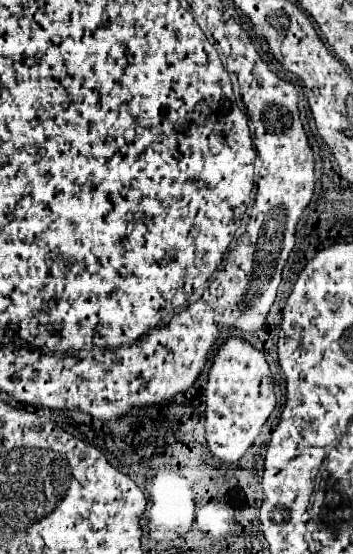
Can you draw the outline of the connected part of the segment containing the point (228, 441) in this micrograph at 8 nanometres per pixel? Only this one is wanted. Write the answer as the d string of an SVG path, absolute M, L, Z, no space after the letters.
M230 336L224 344L218 346L210 372L208 372L208 384L206 384L206 440L210 452L226 462L238 462L244 452L254 444L256 436L260 434L260 428L268 420L270 412L276 406L274 398L274 384L272 384L272 374L266 362L266 356L262 350L254 348L248 340Z

